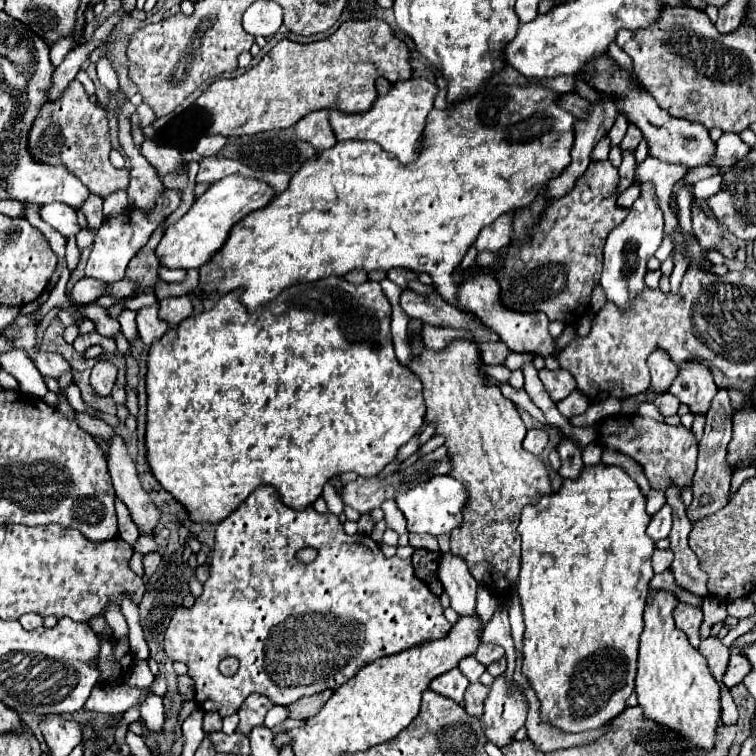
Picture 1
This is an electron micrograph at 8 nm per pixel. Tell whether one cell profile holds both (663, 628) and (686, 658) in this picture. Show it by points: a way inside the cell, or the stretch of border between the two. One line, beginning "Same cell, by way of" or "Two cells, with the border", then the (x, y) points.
Same cell, by way of (668, 646)

